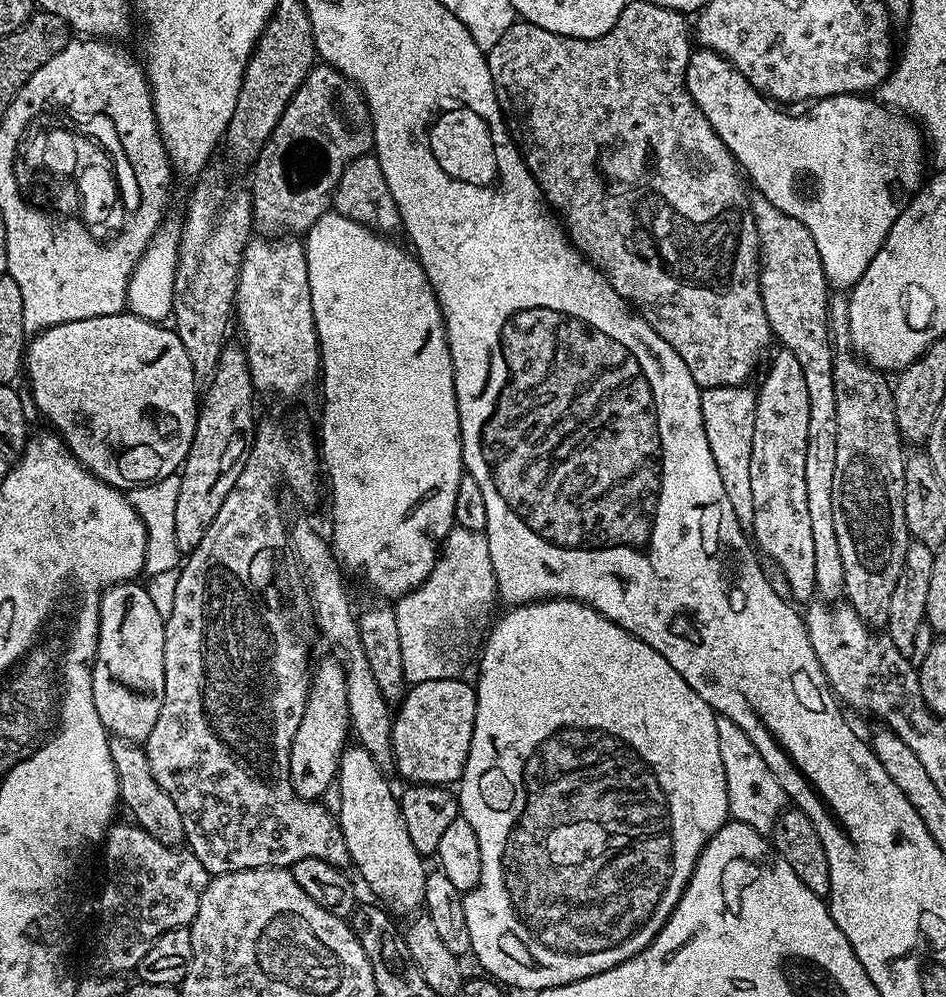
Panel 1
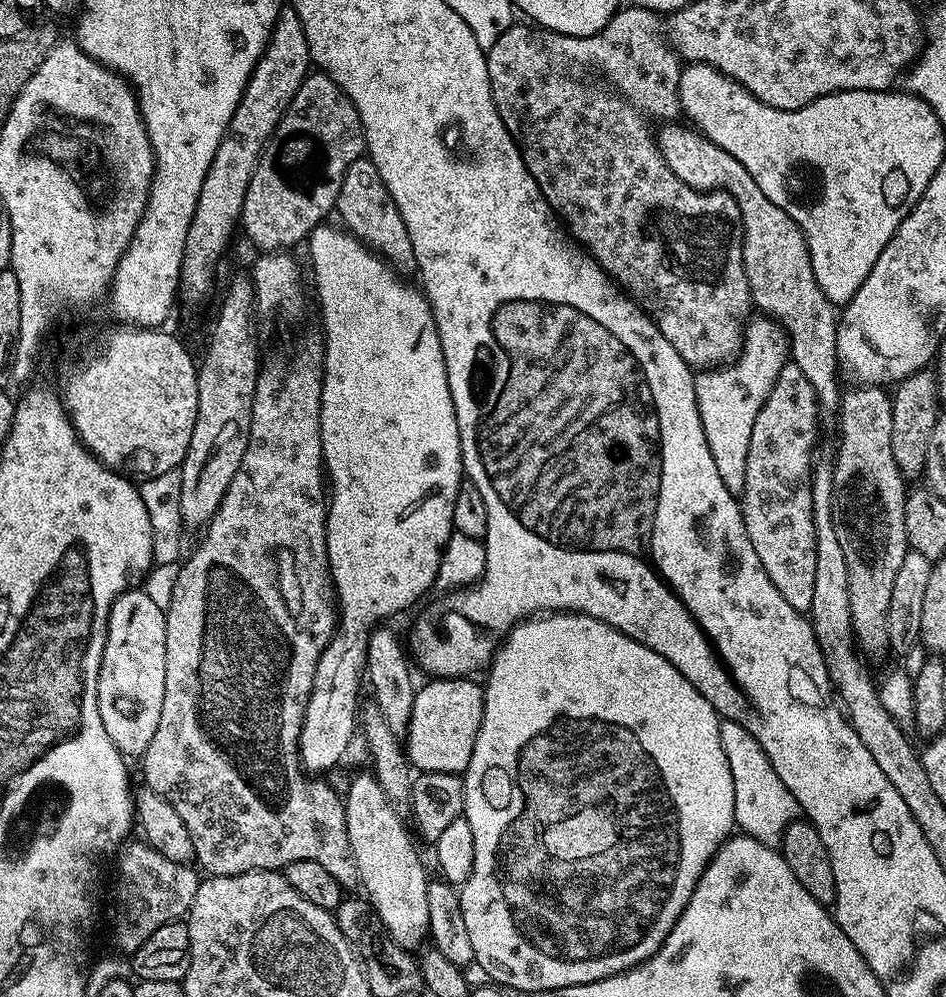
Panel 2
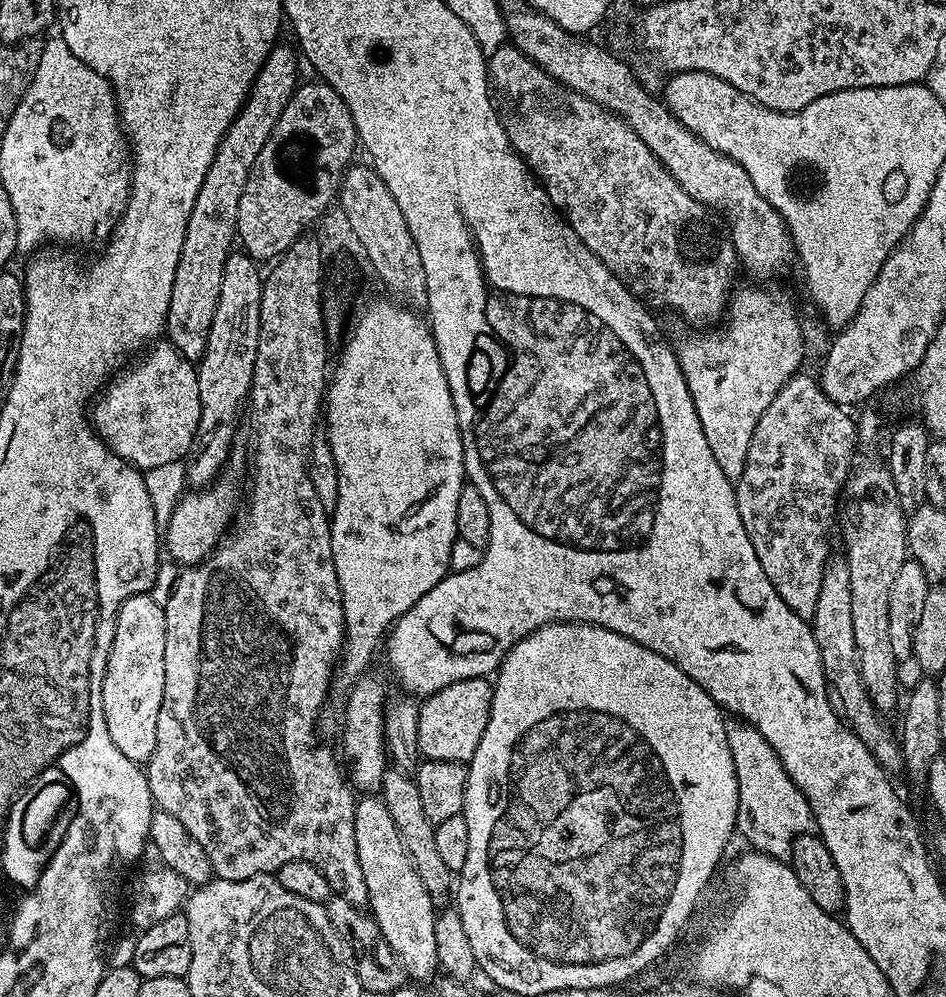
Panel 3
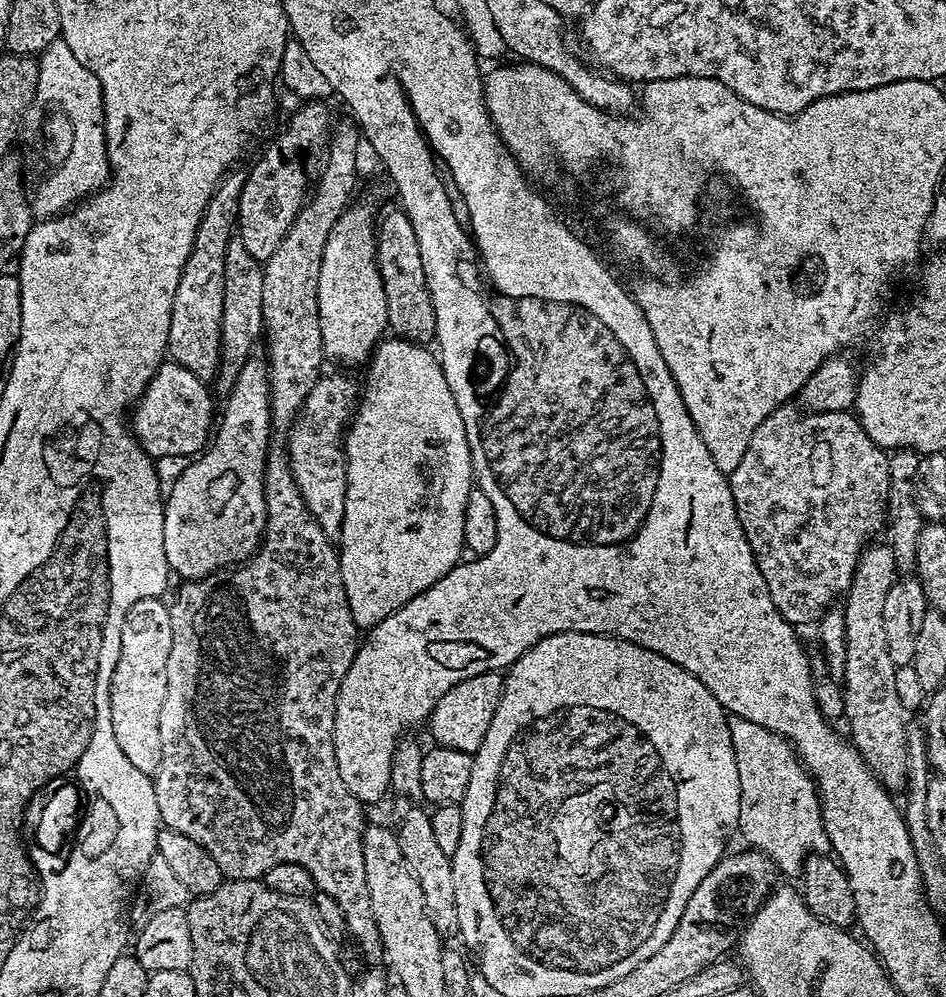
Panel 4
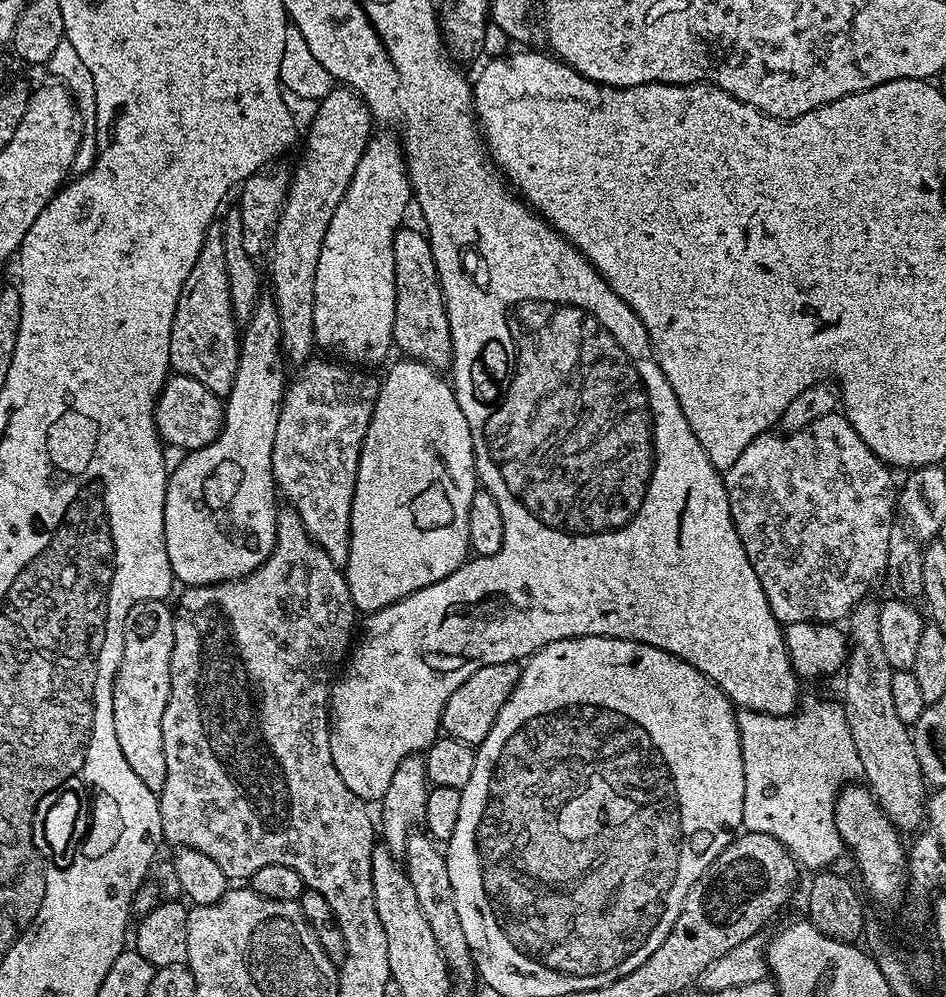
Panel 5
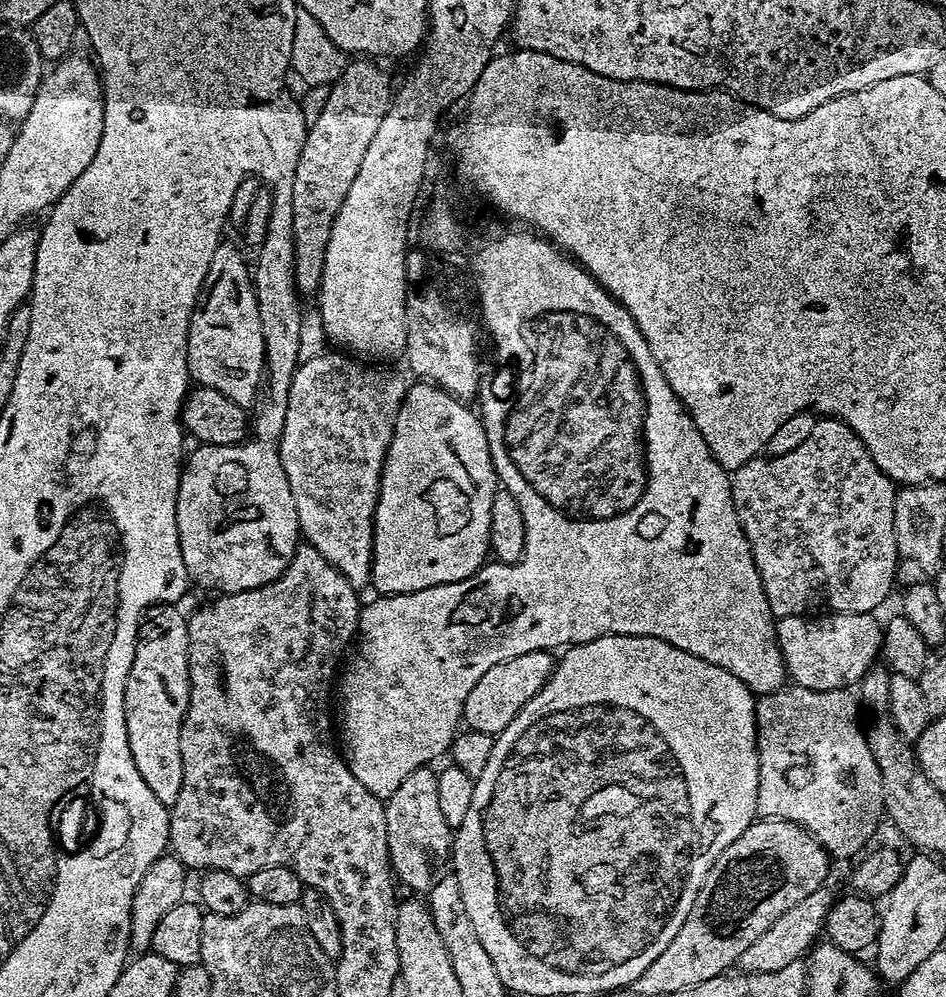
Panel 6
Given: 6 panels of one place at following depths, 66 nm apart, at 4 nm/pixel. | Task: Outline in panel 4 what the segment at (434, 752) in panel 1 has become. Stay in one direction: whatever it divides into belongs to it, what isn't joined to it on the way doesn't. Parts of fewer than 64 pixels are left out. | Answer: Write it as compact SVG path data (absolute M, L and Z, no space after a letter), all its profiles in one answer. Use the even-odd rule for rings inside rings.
M499 671L483 672L474 678L466 678L458 682L434 706L430 717L432 736L442 748L453 748L463 752L475 753L486 738L486 730L490 730L490 722L498 710L498 702L504 693L504 676Z

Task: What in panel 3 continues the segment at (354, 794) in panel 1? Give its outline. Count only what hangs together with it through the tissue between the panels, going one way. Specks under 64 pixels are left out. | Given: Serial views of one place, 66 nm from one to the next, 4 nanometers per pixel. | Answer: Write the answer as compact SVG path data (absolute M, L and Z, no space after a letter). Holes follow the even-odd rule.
M372 794L357 799L354 842L358 846L362 878L366 878L367 907L378 924L382 938L390 945L413 981L431 981L438 972L438 951L435 946L438 908L432 905L435 904L434 898L426 886L422 886L422 878L406 846L402 846L402 838L398 838L398 826L394 826L394 818L390 818L390 810L386 810L383 799Z

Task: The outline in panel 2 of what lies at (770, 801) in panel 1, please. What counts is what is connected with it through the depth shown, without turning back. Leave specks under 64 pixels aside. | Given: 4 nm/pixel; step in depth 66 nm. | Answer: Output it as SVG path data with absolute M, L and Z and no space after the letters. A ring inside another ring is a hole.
M721 719L720 733L722 750L726 750L726 762L730 762L730 778L734 778L735 827L743 835L752 836L758 842L779 845L786 826L798 816L794 794L790 794L790 790L782 786L762 746L743 726L733 720Z

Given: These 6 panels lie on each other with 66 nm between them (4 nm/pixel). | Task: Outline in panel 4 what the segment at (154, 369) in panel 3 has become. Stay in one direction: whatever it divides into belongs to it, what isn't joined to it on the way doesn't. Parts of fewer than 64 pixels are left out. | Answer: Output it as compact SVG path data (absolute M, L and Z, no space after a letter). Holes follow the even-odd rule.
M173 362L161 364L130 416L130 427L149 456L188 455L192 458L204 451L214 428L212 396L208 387L205 381L181 365Z

